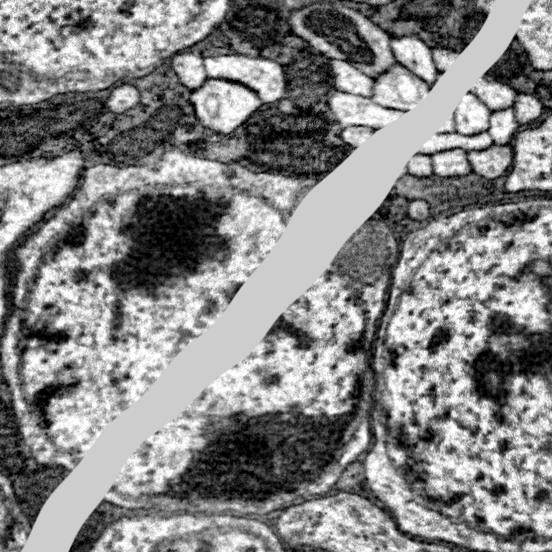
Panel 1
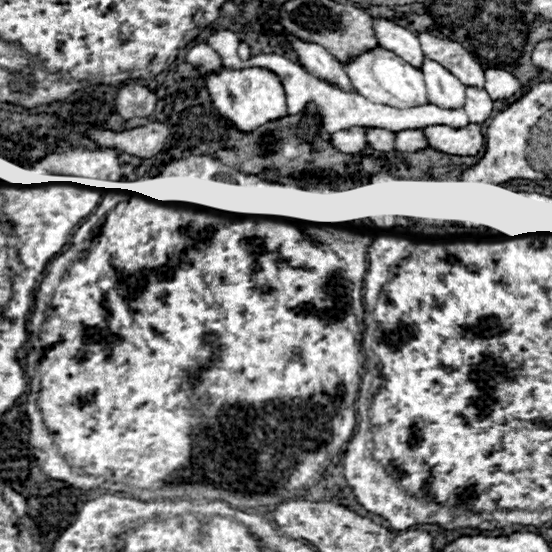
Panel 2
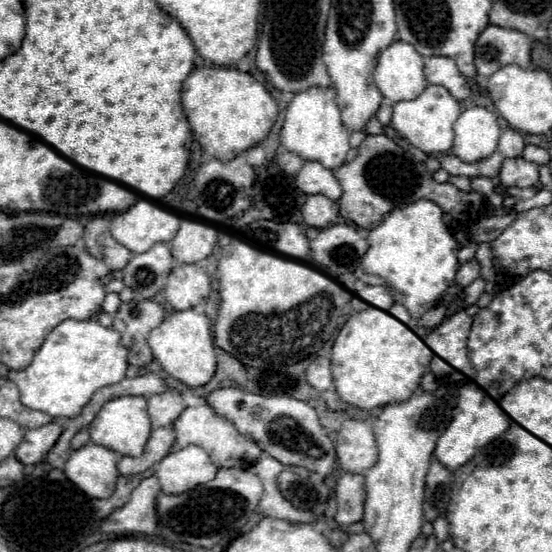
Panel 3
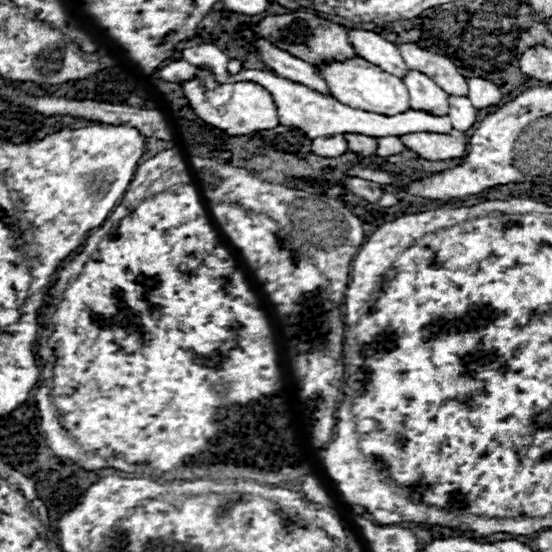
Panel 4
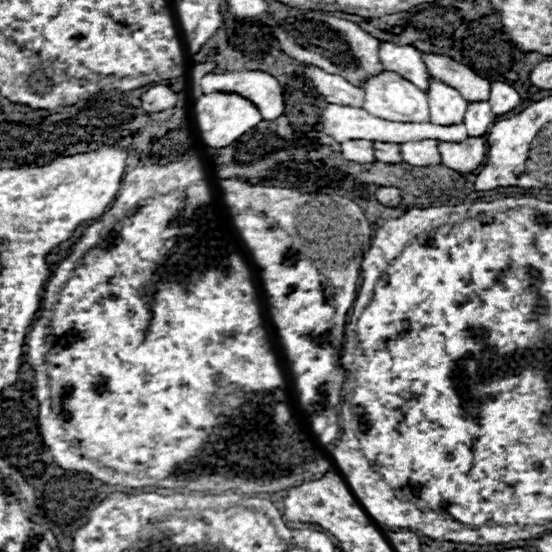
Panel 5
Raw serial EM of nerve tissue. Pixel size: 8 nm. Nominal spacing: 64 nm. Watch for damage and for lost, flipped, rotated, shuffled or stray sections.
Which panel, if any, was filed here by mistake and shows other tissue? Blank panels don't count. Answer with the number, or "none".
3

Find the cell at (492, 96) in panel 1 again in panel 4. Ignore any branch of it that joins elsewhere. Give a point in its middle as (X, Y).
(445, 74)

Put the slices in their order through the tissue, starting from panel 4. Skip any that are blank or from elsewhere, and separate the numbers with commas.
4, 2, 5, 1

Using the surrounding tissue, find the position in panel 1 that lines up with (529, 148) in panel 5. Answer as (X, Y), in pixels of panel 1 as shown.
(549, 153)

